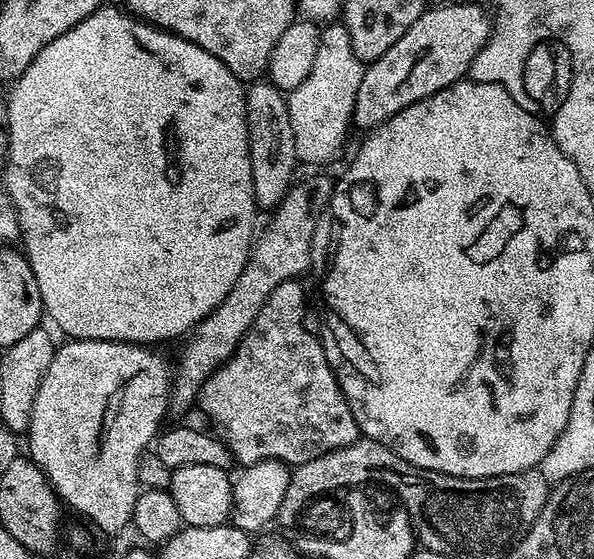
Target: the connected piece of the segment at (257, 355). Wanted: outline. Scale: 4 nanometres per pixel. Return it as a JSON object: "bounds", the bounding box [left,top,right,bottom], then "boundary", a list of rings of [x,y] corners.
{"bounds":[198,279,361,466],"boundary":[[[299,279],[287,280],[272,291],[230,359],[214,370],[200,388],[198,408],[213,424],[215,435],[237,465],[281,460],[295,466],[310,462],[310,458],[335,454],[361,439],[358,422],[338,386],[334,370],[330,370],[330,362],[326,362],[324,345],[319,335],[304,325],[304,288],[300,283]]]}

